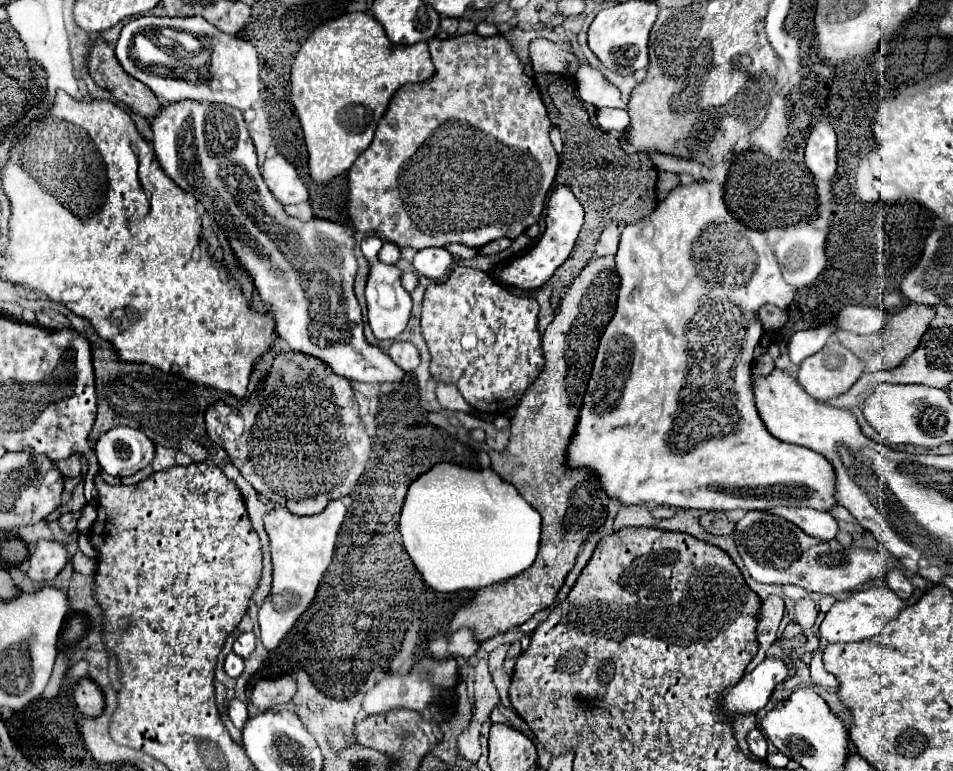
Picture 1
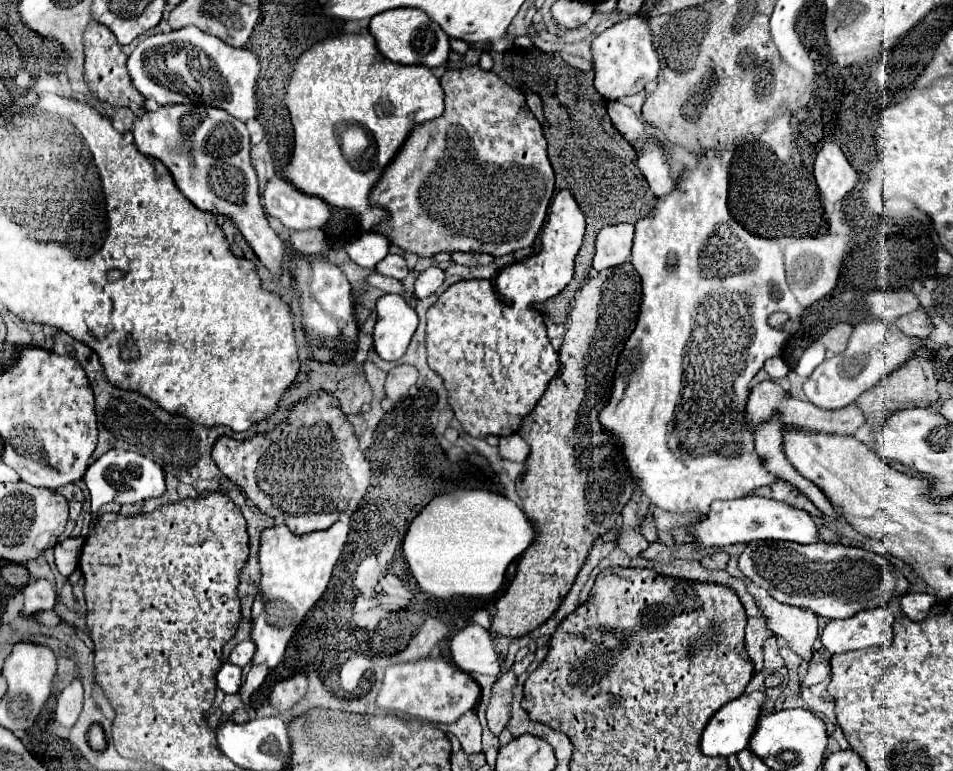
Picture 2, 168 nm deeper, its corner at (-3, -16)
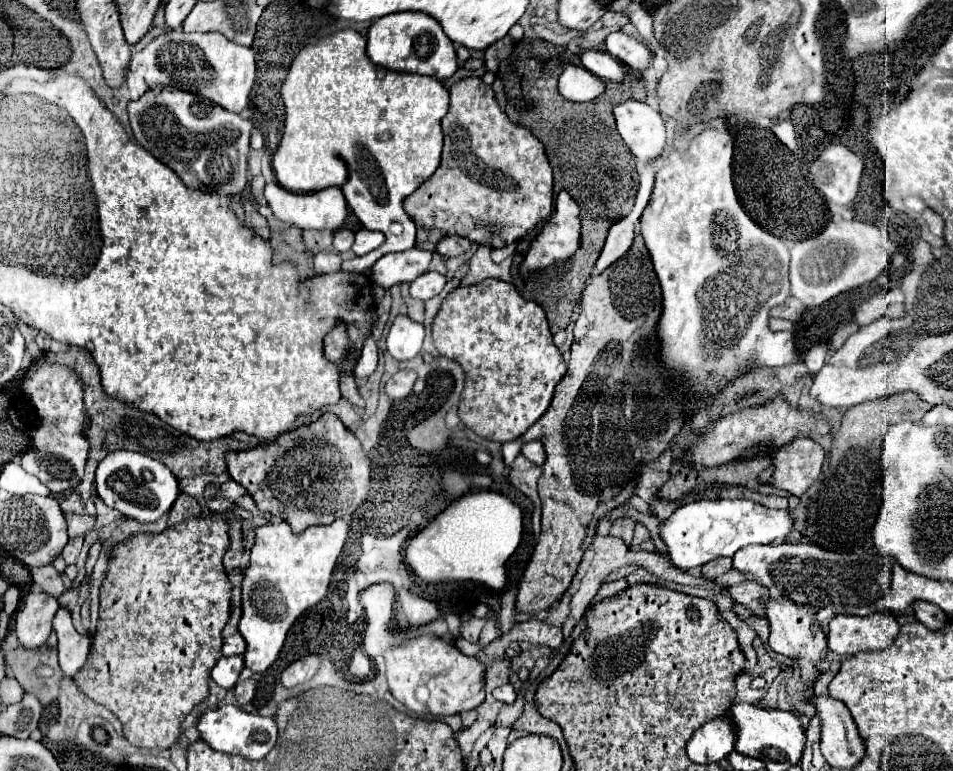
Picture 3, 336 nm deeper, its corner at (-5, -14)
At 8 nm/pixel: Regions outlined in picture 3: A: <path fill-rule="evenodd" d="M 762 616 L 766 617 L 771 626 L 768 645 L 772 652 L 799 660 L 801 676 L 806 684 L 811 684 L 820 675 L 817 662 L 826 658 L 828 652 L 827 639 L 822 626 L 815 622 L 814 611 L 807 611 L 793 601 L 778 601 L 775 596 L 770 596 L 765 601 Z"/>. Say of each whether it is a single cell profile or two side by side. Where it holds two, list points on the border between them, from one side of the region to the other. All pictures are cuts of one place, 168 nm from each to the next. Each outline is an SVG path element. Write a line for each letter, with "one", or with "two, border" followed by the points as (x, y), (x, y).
A: one

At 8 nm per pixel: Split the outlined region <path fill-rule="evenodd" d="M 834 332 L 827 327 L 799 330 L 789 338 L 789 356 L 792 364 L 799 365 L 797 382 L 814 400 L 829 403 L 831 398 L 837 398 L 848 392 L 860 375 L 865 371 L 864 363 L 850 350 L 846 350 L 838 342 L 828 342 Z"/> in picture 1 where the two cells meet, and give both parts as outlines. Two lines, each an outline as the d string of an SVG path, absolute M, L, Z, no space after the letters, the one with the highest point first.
M827 327L809 328L799 330L789 338L789 356L792 364L801 365L805 358L808 358L819 350L822 350L828 338L834 332Z
M838 342L826 344L822 350L805 358L799 366L797 382L800 383L800 386L809 396L822 403L829 403L831 398L844 395L854 386L855 382L860 379L860 375L865 371L864 363Z

